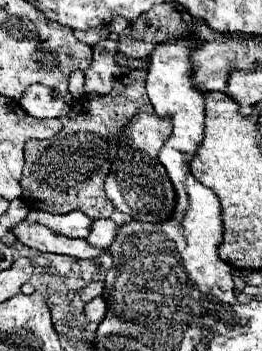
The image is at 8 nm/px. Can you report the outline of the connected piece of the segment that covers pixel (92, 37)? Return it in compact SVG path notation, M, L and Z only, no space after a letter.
M97 26L97 28L91 28L91 30L87 30L87 32L81 32L81 30L75 32L75 36L77 36L81 42L89 44L89 46L95 46L97 42L109 38L109 34L111 34L111 32L109 32L107 26Z

